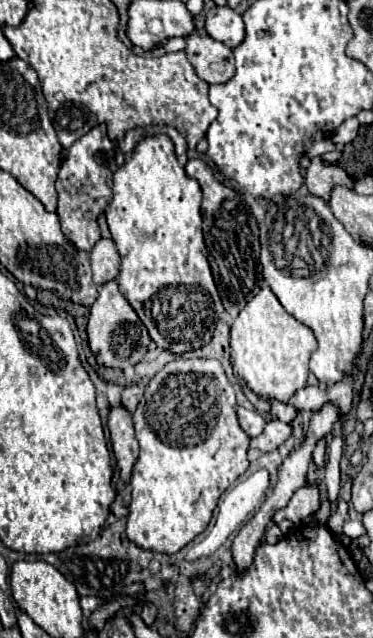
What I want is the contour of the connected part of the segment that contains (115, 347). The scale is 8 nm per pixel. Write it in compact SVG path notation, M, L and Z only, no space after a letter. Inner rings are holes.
M115 280L99 286L99 296L91 306L87 334L89 334L89 348L95 354L97 362L111 368L127 368L137 364L147 352L147 346L151 342L145 324L139 320L137 312L131 308L127 298L119 292Z

